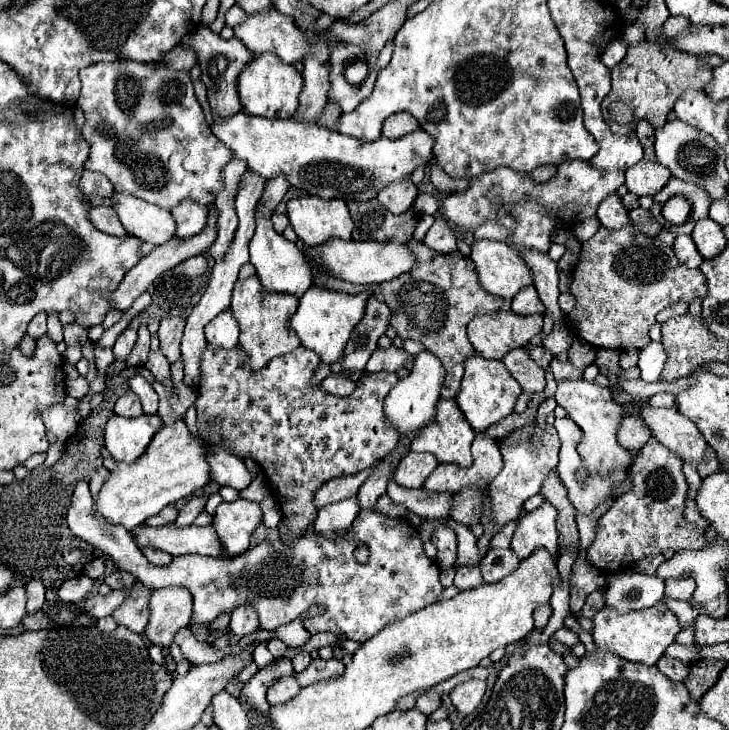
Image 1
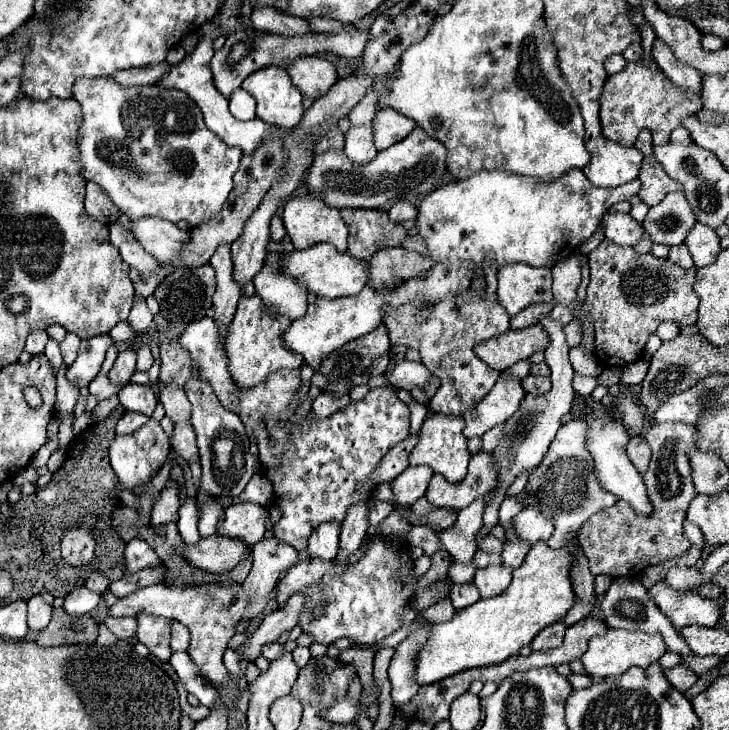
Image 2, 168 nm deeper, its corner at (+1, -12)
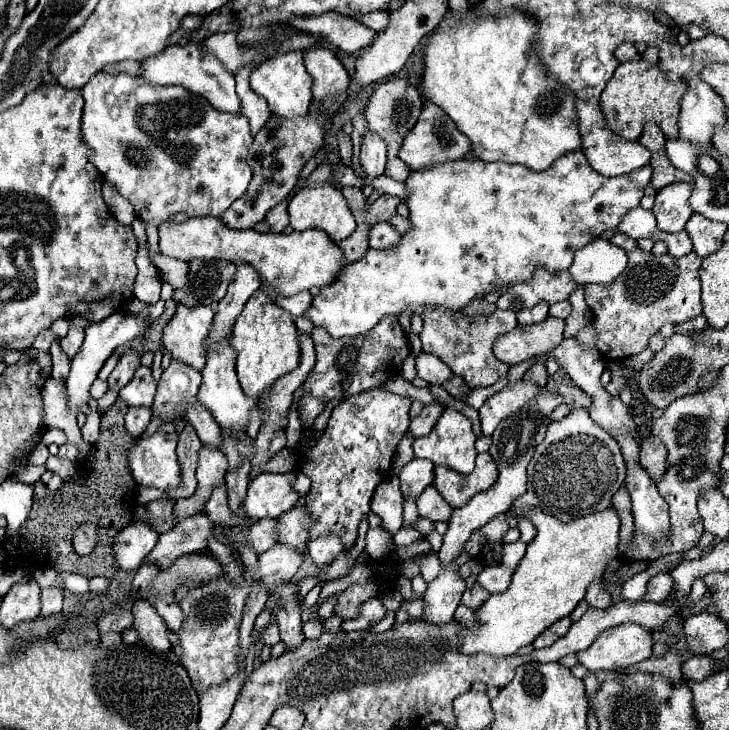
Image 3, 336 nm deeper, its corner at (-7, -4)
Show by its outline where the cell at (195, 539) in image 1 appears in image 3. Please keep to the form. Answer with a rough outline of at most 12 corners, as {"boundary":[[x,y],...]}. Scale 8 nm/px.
{"boundary":[[258,520],[244,536],[258,554],[278,542],[276,522]]}

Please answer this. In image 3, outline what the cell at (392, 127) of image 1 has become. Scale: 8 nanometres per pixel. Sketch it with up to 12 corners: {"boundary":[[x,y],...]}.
{"boundary":[[390,78],[370,94],[366,130],[388,146],[385,174],[404,182],[398,157],[420,110],[416,86]]}

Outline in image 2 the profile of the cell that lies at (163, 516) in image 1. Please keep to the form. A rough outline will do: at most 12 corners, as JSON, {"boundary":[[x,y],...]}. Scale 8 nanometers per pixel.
{"boundary":[[174,484],[162,490],[150,526],[178,522],[180,498]]}

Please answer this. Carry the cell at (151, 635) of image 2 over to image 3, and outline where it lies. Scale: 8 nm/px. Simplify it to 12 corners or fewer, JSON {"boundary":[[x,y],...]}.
{"boundary":[[152,604],[132,606],[132,628],[141,644],[166,652],[166,622]]}

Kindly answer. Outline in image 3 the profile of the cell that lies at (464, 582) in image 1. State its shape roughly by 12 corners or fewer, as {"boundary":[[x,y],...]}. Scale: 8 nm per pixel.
{"boundary":[[474,584],[462,594],[462,604],[478,610],[490,592]]}

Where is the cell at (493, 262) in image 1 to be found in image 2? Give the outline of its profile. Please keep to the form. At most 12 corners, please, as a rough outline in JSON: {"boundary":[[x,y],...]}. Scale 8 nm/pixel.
{"boundary":[[548,268],[498,270],[498,300],[510,316],[552,302]]}

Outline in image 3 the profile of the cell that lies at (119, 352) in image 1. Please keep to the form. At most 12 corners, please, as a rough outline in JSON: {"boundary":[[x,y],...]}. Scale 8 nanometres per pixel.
{"boundary":[[122,354],[108,376],[110,390],[124,388],[140,366],[140,354]]}

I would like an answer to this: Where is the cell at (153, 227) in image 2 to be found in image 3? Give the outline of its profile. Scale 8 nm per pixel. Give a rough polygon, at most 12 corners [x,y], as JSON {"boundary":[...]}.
{"boundary":[[222,218],[162,222],[160,252],[246,262],[280,296],[346,266],[320,230],[260,234]]}

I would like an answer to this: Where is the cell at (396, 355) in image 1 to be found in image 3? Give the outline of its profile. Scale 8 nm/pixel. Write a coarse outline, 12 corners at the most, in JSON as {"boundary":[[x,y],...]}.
{"boundary":[[434,354],[416,356],[428,384],[444,384],[452,370]]}

